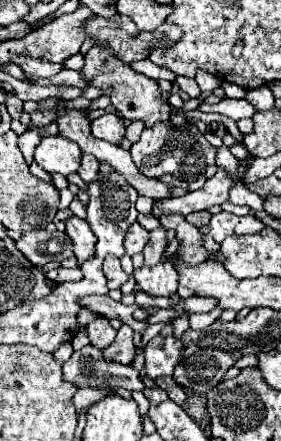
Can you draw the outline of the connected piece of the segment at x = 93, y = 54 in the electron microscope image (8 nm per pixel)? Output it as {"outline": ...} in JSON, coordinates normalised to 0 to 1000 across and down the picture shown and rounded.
{"outline":[[[359,102],[324,107],[302,120],[302,147],[281,166],[302,175],[302,184],[324,197],[345,197],[345,202],[359,202],[367,215],[388,215],[395,238],[416,247],[416,256],[431,265],[445,265],[459,274],[502,274],[502,279],[516,279],[516,288],[544,288],[559,279],[609,274],[609,247],[594,234],[573,229],[566,193],[544,179],[473,161],[452,143],[416,134],[402,125],[402,116],[388,116],[381,107],[359,107]]]}

